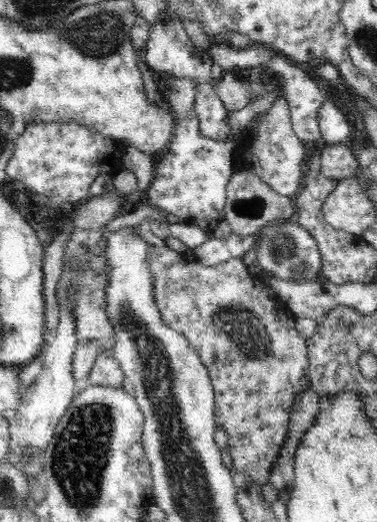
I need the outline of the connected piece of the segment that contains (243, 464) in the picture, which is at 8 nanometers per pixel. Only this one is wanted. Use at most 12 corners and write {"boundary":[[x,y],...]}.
{"boundary":[[149,245],[210,372],[232,471],[266,484],[311,387],[294,314],[241,257]]}

